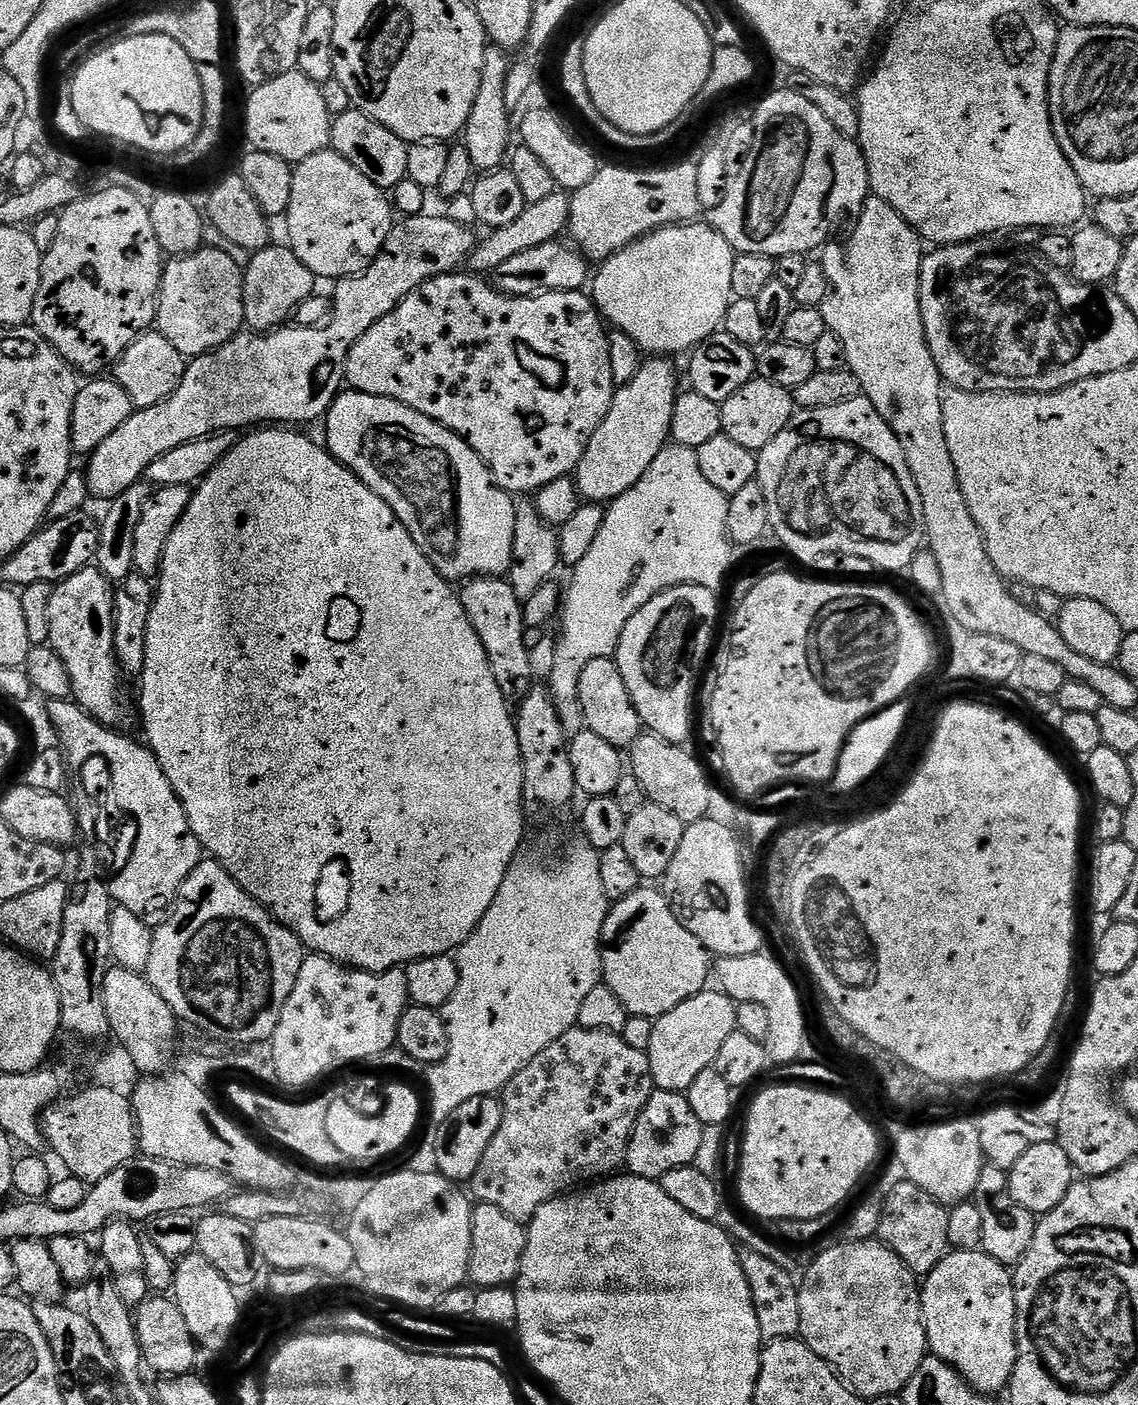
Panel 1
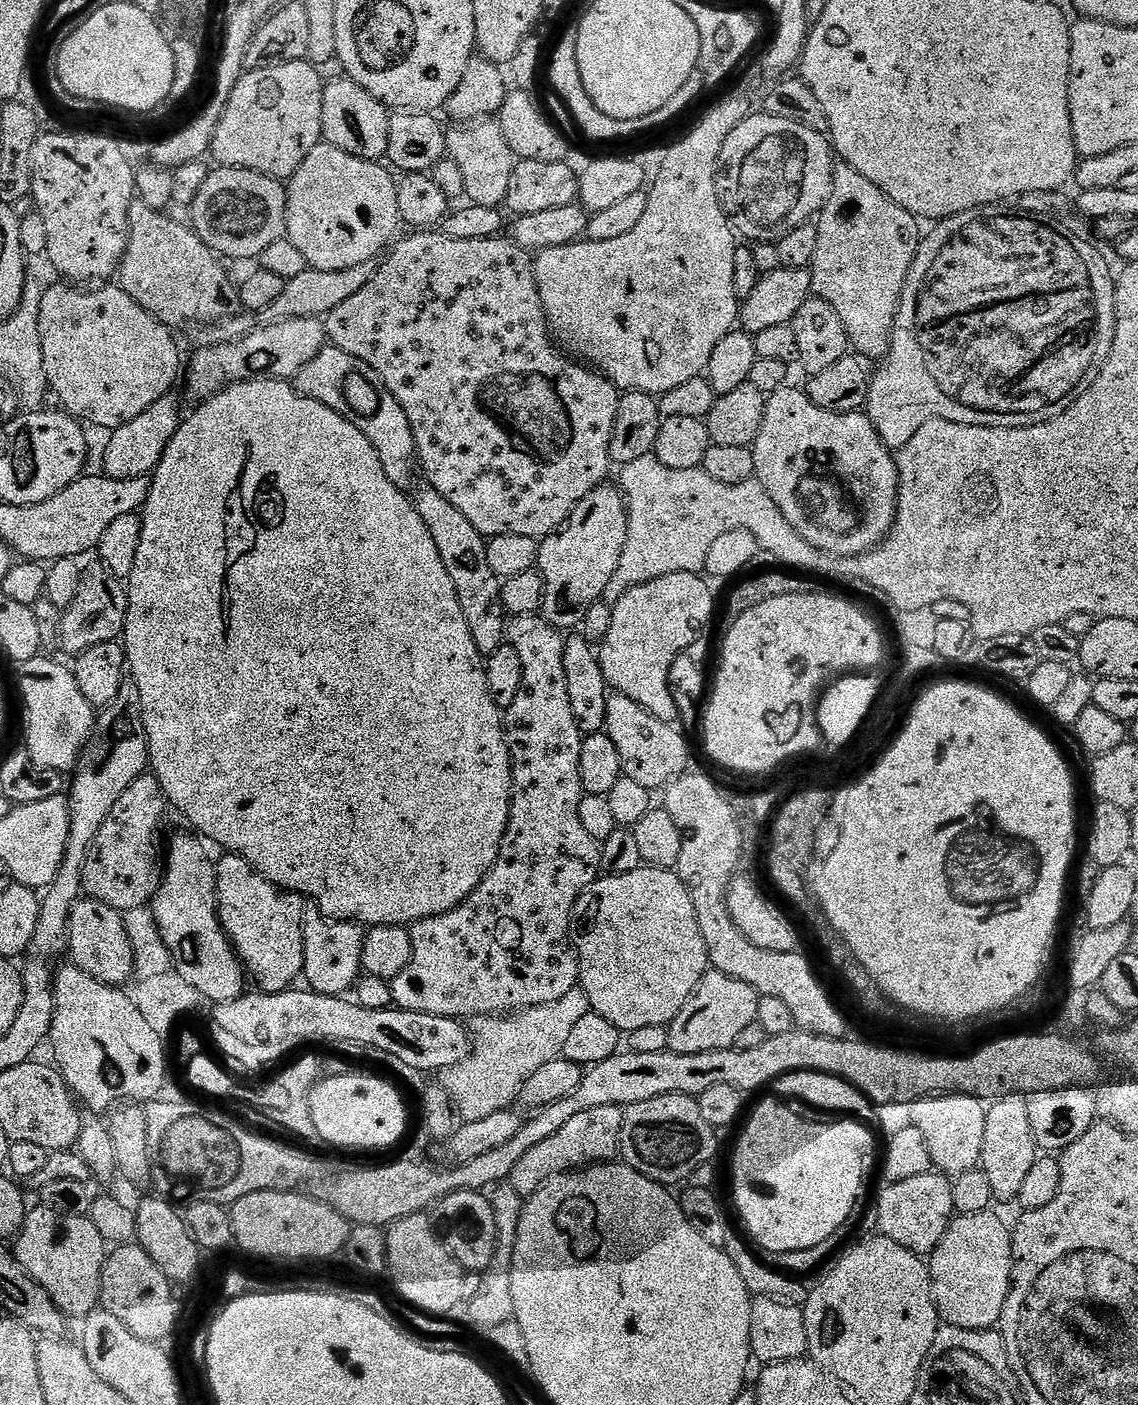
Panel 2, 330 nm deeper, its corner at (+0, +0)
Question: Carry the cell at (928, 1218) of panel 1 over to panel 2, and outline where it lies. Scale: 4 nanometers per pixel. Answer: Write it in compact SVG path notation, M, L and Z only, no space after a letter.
M933 1170L918 1174L918 1178L902 1178L902 1182L885 1183L884 1189L876 1196L876 1224L879 1235L906 1246L914 1255L931 1257L932 1252L942 1242L946 1230L954 1219L956 1207L952 1193L952 1180L947 1175Z

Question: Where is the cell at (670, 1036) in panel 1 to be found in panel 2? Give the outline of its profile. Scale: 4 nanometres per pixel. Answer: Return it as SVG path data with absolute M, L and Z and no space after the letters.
M715 970L705 972L696 995L682 1006L668 1028L669 1049L678 1054L702 1054L733 1047L740 1035L756 1024L760 998L760 993L738 978L730 978Z

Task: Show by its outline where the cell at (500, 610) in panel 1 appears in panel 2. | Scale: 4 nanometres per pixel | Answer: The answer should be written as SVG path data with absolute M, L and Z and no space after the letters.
M423 486L414 495L414 503L422 522L426 522L426 530L430 530L430 538L438 546L438 554L442 554L442 562L446 562L446 574L450 574L450 582L454 582L454 590L458 590L458 602L462 602L462 614L466 614L466 622L470 626L470 634L474 638L474 646L478 646L480 655L487 658L506 643L506 613L502 602L501 577L490 570L490 562L486 559L488 549L486 537L458 510L458 506L450 506L438 490Z

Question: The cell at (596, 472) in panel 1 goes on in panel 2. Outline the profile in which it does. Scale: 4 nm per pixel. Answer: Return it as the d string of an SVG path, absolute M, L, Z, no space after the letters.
M598 487L582 498L559 533L544 537L540 544L538 571L545 587L542 615L558 629L576 630L583 625L584 615L604 600L606 586L610 586L624 553L628 509L623 495L615 487L608 487Z

